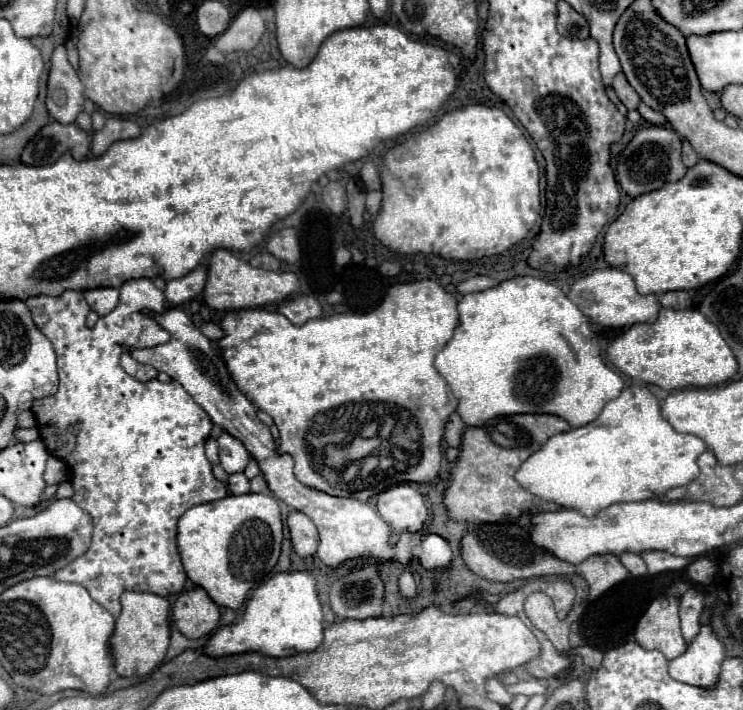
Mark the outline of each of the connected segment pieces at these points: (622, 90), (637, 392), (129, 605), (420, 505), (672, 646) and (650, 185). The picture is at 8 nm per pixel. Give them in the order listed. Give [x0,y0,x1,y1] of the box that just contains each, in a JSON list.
[[613,73,639,109],[515,385,707,517],[109,591,169,677],[377,483,429,533],[635,597,687,659],[615,127,687,197]]

